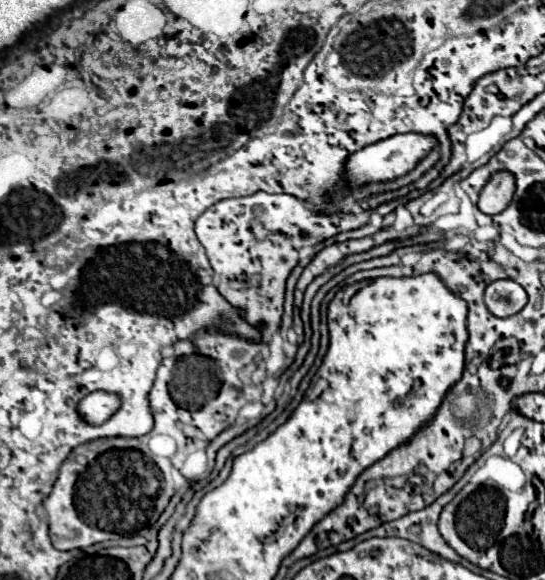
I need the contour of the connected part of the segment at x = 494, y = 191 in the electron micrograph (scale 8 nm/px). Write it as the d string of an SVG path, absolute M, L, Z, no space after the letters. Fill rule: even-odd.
M495 173L481 189L477 207L485 215L497 215L505 211L507 205L511 203L513 191L515 191L515 179L511 177L511 173Z

